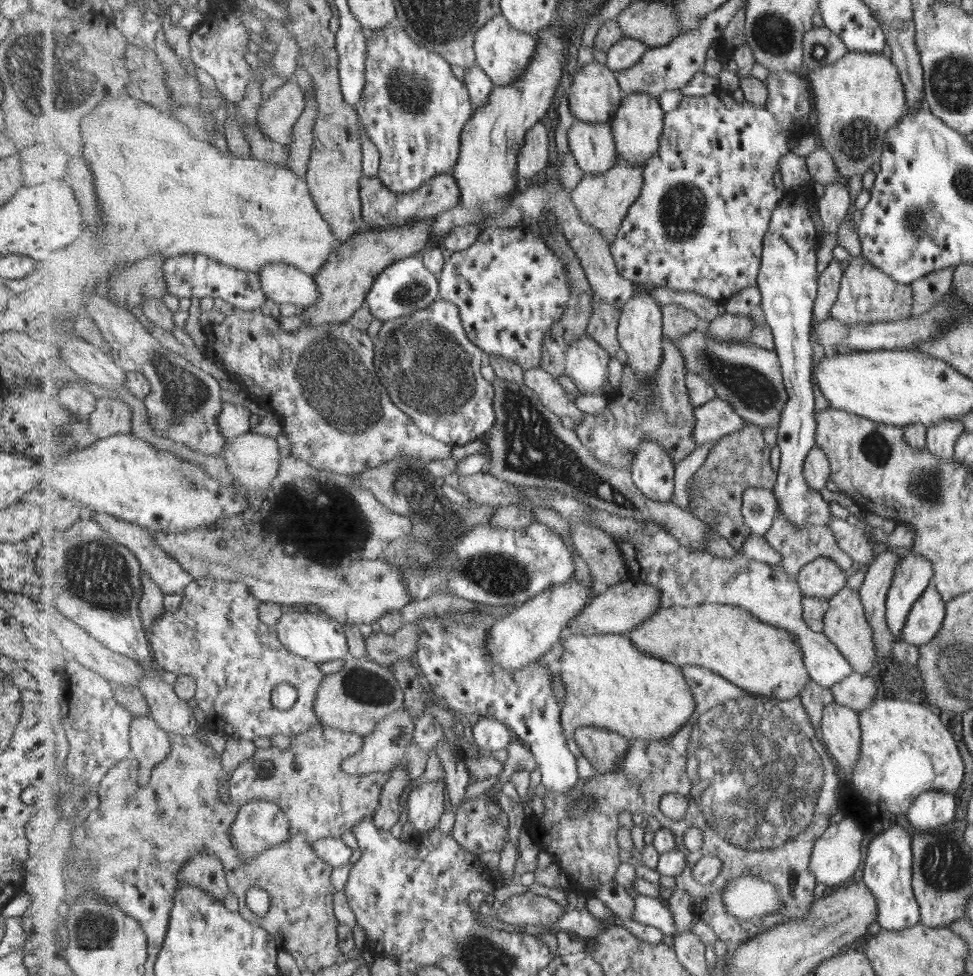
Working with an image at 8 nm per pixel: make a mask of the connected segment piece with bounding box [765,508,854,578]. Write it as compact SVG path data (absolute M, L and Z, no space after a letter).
M778 508L773 526L771 526L769 533L765 535L771 547L777 549L783 555L783 562L781 566L789 573L789 575L797 578L798 574L803 570L803 567L807 566L813 560L819 557L827 557L833 559L843 570L850 572L850 568L853 568L853 557L849 553L845 552L837 543L833 530L827 526L807 526L805 531L801 531L801 528L797 528L795 524L787 522L787 516L783 514L783 510Z

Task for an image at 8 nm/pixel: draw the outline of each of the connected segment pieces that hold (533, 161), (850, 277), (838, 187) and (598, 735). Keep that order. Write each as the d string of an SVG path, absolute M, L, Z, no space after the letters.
M539 121L527 131L526 146L519 151L518 172L524 183L549 164L549 146L549 130Z
M855 257L846 268L838 300L833 305L830 318L851 327L857 324L887 323L907 319L911 315L912 289L909 285L891 280L883 270L876 268L865 257Z
M827 184L824 186L823 194L817 199L819 205L819 214L823 220L824 236L841 230L841 224L847 218L849 212L849 192L846 184Z
M593 726L577 728L574 739L581 753L589 760L591 766L596 769L597 773L603 776L608 773L615 773L616 769L619 772L619 766L622 764L622 761L626 760L626 756L633 744L631 740L617 732Z

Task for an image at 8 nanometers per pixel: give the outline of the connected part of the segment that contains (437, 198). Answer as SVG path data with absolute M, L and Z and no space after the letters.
M439 174L429 179L421 188L408 193L396 193L378 177L361 179L360 196L362 200L362 217L365 224L380 228L389 225L405 225L421 221L433 221L443 212L455 209L461 201L461 188L454 174Z

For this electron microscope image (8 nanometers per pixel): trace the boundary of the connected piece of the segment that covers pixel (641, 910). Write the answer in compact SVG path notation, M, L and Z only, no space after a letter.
M645 895L636 896L633 919L647 926L656 926L666 935L677 935L677 924L675 924L675 916L671 908L658 898Z

